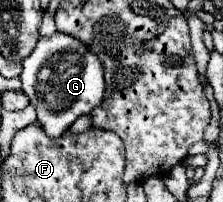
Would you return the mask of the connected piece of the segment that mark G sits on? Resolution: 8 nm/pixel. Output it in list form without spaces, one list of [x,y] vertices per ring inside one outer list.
[[[56,32],[52,38],[38,40],[34,52],[22,62],[22,90],[38,112],[38,122],[50,138],[66,132],[74,120],[88,114],[104,98],[104,72],[100,60],[76,38]]]

